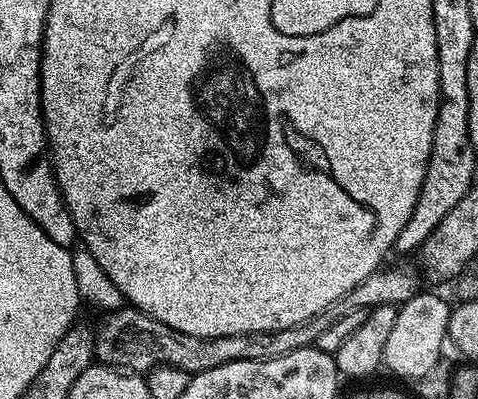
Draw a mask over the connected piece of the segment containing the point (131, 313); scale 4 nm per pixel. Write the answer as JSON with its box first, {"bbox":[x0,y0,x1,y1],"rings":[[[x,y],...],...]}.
{"bbox":[95,266,422,374],"rings":[[[381,266],[372,272],[354,290],[347,292],[338,302],[330,302],[326,310],[314,314],[301,324],[290,326],[286,330],[274,330],[273,332],[251,332],[245,336],[195,336],[194,334],[182,334],[175,332],[170,326],[150,318],[146,313],[139,312],[134,307],[123,306],[115,311],[109,311],[104,316],[105,320],[100,325],[95,325],[96,334],[96,360],[101,364],[107,364],[110,368],[119,368],[133,374],[147,374],[153,368],[161,368],[163,364],[169,364],[175,368],[186,370],[189,374],[214,370],[214,366],[226,366],[226,362],[238,362],[239,360],[269,360],[270,358],[282,358],[282,354],[290,354],[294,350],[302,350],[315,345],[318,334],[322,334],[338,318],[350,314],[359,308],[371,310],[381,308],[387,304],[399,306],[410,302],[421,292],[422,276],[415,267],[412,268],[388,268]]]}

